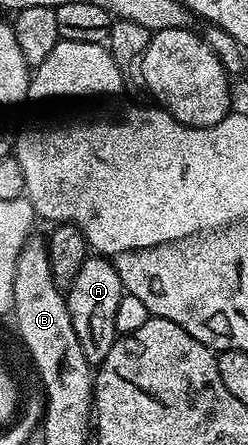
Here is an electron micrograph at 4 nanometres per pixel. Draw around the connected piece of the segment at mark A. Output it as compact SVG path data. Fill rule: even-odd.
M98 255L87 256L85 263L81 263L81 271L77 271L77 279L73 279L71 288L66 290L73 331L77 331L81 351L85 351L85 359L92 367L98 367L117 340L117 306L124 292L121 275L117 275L113 263Z

